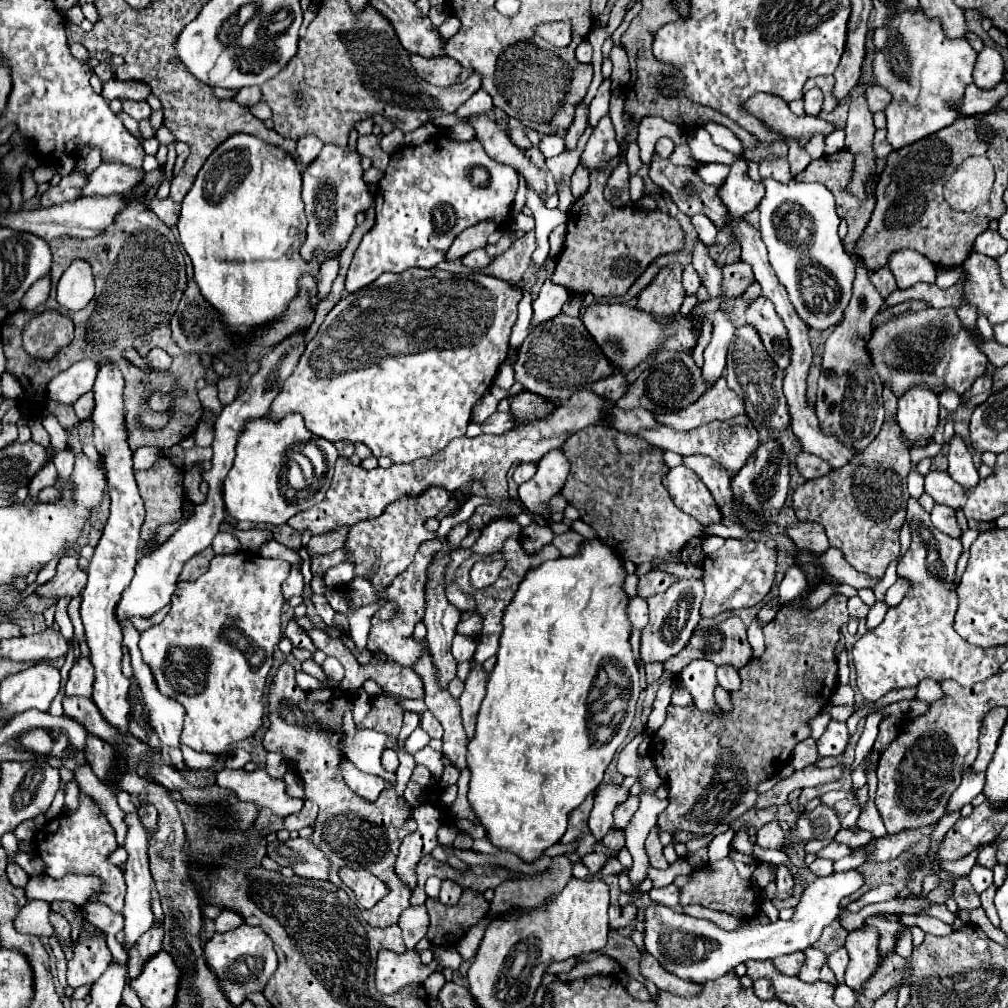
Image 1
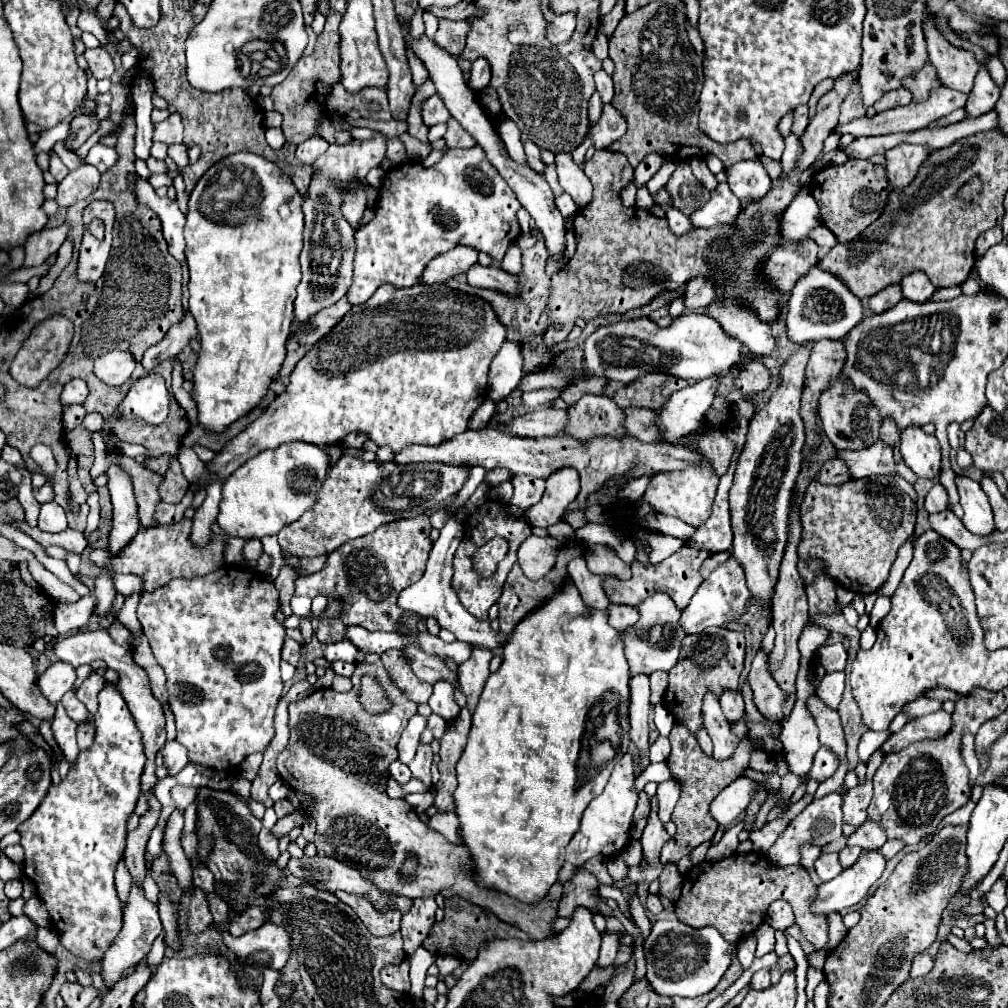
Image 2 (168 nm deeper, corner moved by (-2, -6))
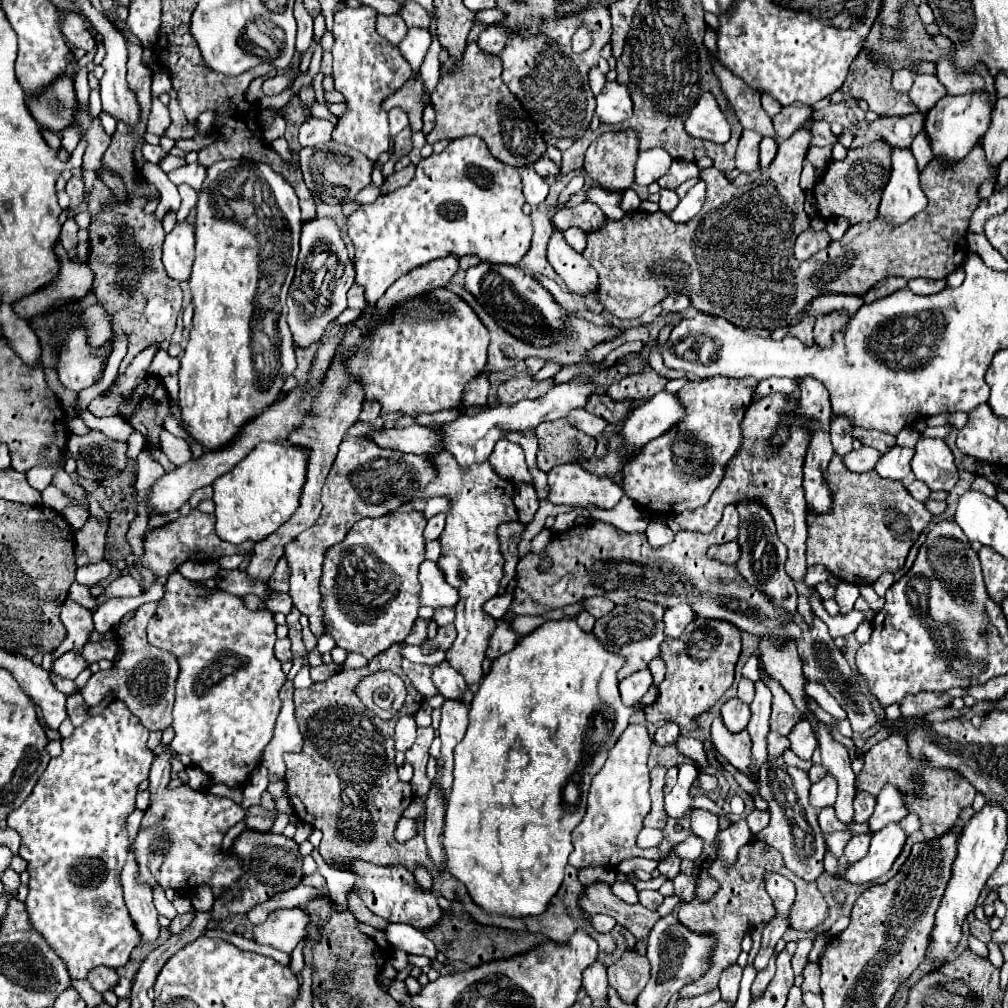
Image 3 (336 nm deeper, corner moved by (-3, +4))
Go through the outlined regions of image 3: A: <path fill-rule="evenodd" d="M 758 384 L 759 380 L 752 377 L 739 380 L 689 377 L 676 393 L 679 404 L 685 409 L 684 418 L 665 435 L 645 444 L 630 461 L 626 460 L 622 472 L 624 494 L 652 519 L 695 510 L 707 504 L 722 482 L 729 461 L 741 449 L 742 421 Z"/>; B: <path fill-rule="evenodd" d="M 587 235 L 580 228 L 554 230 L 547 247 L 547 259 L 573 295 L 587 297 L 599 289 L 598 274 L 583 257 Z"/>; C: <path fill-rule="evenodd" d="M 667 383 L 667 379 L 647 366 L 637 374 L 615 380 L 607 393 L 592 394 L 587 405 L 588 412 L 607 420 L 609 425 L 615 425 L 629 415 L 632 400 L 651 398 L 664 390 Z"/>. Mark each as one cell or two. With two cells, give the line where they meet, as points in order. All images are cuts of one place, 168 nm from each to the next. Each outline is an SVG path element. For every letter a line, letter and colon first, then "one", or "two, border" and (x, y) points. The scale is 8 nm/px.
A: one
B: two, border (562, 230), (561, 235), (563, 239), (581, 253)
C: two, border (605, 393), (616, 400), (628, 399), (630, 401)

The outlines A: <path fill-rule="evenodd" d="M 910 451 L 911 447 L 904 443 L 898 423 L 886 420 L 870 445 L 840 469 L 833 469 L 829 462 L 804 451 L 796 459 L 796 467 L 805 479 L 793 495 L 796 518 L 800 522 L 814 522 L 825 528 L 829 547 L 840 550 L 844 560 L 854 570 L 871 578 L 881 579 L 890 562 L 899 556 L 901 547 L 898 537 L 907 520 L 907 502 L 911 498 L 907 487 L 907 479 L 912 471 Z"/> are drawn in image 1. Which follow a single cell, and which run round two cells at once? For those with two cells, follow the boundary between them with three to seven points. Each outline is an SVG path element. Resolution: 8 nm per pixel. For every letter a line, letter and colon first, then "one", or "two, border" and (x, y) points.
A: two, border (833, 469), (828, 474), (805, 481)

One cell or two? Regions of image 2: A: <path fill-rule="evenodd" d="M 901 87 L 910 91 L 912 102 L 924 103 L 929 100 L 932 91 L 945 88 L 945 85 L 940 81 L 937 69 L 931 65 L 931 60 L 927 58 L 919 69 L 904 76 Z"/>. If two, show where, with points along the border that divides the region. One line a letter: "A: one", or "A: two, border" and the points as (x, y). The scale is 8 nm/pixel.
A: one

